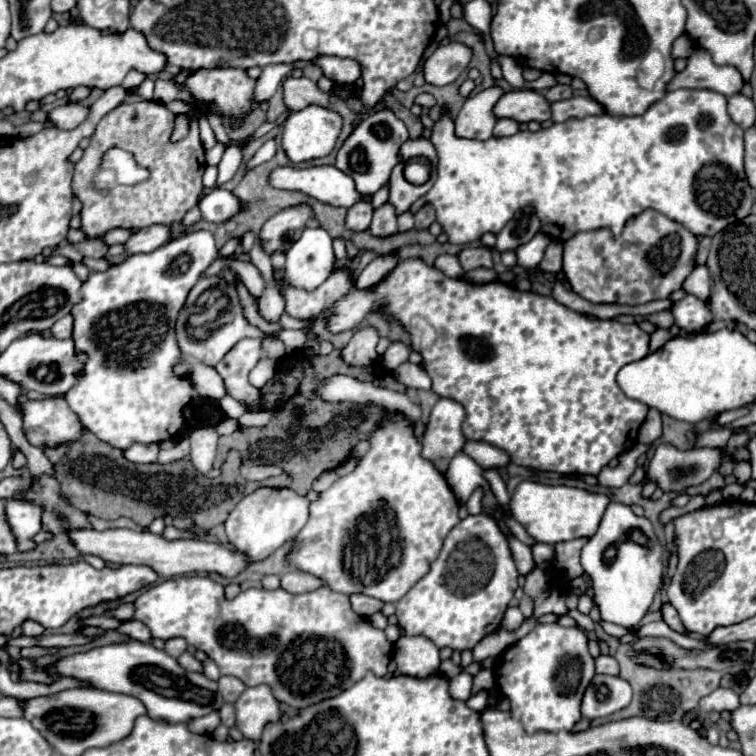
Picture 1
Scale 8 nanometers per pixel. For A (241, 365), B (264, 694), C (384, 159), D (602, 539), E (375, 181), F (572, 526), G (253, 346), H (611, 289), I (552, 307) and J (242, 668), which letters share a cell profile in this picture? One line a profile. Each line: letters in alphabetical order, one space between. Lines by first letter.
A G
B
C E
D
F
H
I
J

